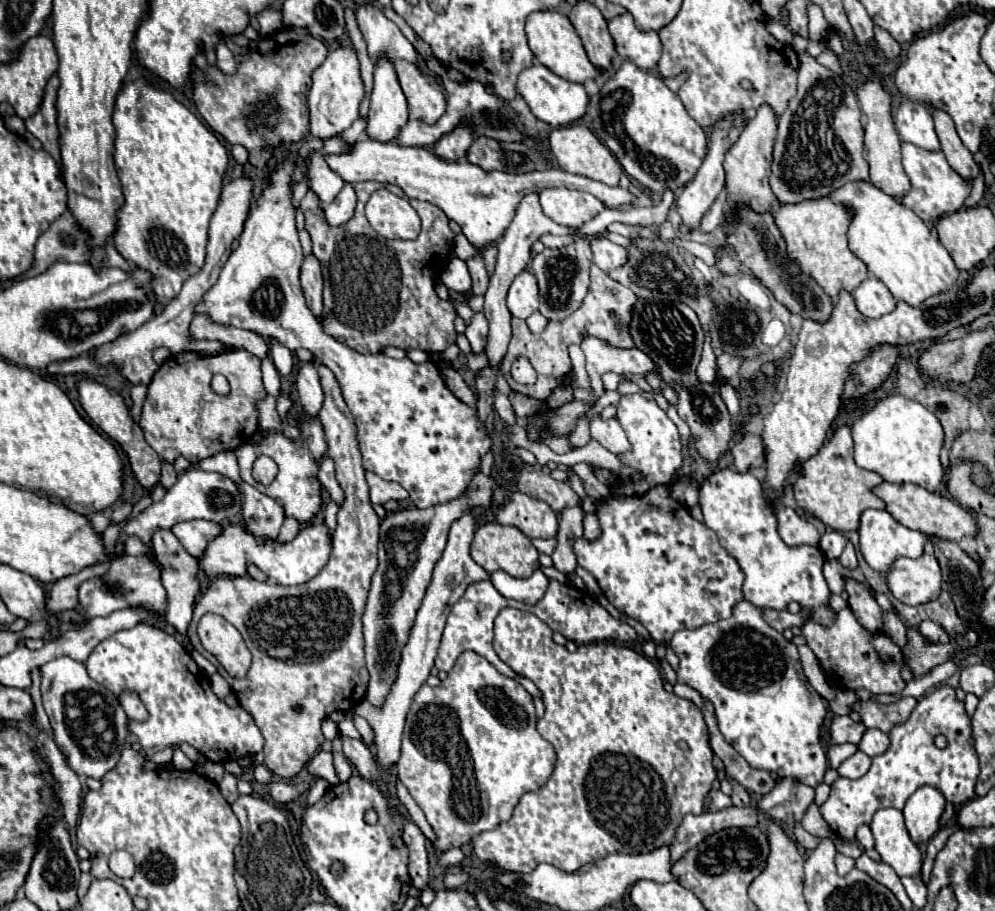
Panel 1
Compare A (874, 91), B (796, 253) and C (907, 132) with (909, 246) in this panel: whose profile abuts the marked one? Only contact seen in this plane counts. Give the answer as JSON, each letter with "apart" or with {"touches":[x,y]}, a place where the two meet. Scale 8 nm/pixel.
{"A":{"touches":[882,191]},"B":{"touches":[847,232]},"C":"apart"}

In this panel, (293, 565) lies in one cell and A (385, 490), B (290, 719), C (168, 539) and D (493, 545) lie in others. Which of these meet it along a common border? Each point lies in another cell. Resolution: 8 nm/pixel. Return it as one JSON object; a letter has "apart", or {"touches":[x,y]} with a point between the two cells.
{"A":"apart","B":{"touches":[312,577]},"C":{"touches":[198,565]},"D":"apart"}

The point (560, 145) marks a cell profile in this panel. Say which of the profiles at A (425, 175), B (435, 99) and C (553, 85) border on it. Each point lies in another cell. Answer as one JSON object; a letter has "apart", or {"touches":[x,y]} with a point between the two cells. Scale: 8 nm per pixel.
{"A":{"touches":[577,174]},"B":"apart","C":{"touches":[567,124]}}

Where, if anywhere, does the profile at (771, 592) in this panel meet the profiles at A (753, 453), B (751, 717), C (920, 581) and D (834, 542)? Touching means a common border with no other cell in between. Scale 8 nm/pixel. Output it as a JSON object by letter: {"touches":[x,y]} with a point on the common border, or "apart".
{"A":{"touches":[742,472]},"B":{"touches":[752,603]},"C":"apart","D":{"touches":[822,552]}}

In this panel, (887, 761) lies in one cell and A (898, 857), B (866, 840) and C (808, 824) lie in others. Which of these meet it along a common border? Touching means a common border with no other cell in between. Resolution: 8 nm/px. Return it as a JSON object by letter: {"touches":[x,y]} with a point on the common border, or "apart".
{"A":{"touches":[883,808]},"B":{"touches":[859,828]},"C":{"touches":[825,820]}}

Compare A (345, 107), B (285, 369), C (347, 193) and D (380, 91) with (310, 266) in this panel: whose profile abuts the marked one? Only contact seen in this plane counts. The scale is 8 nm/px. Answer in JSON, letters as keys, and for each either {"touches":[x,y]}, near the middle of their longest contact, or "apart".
{"A":"apart","B":"apart","C":"apart","D":"apart"}

